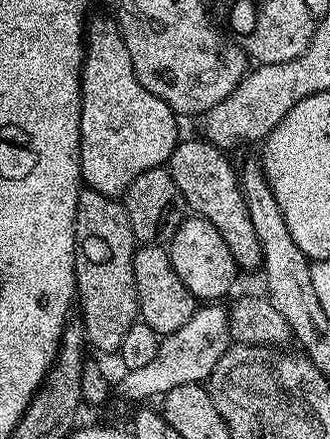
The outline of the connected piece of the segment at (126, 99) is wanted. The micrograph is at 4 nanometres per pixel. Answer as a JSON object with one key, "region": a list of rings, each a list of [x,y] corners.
{"region":[[[107,16],[90,17],[89,23],[85,28],[85,51],[83,54],[83,101],[81,102],[81,142],[79,143],[79,174],[82,183],[112,198],[119,198],[127,191],[127,187],[135,181],[138,176],[145,174],[145,170],[153,170],[154,168],[162,168],[170,161],[175,145],[181,139],[179,133],[180,121],[177,119],[176,113],[171,111],[169,105],[161,98],[157,98],[157,94],[153,94],[149,90],[145,90],[145,86],[141,86],[141,82],[137,78],[137,74],[133,70],[133,58],[129,58],[129,46],[125,46],[125,38],[119,29],[118,19]]]}

